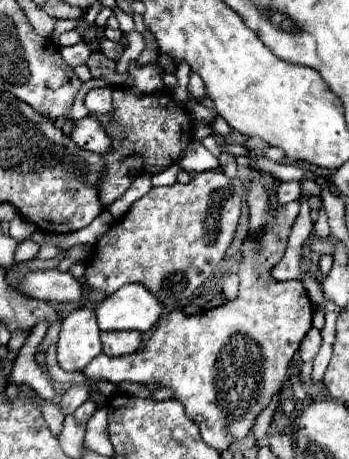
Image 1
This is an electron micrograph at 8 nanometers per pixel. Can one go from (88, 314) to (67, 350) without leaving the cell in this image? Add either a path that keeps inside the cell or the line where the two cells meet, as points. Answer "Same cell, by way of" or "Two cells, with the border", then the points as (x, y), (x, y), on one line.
Same cell, by way of (81, 323), (73, 338), (63, 345)

